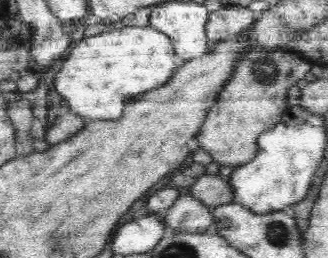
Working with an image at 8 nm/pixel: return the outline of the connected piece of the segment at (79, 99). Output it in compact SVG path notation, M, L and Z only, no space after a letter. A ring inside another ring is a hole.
M116 26L112 31L98 34L92 37L85 38L82 42L77 42L72 45L73 49L70 54L64 58L64 62L60 70L54 75L54 90L60 94L65 100L66 107L69 108L76 115L89 121L94 120L118 120L123 116L124 107L134 98L140 96L142 93L148 93L149 90L157 89L158 86L166 84L170 77L173 76L175 70L178 68L176 64L176 53L173 47L173 42L160 30L156 30L152 26L136 27L136 26Z

